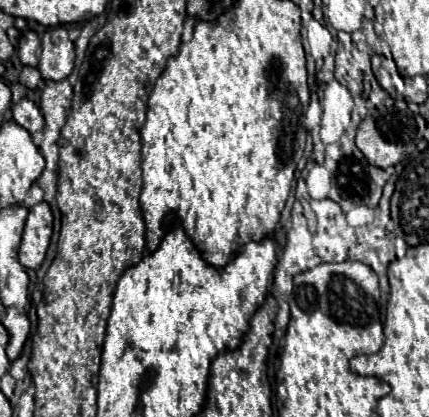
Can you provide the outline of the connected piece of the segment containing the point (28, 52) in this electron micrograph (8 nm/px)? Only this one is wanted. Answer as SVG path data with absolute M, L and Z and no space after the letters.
M25 31L19 39L19 59L23 65L37 67L41 55L41 41L35 31Z

